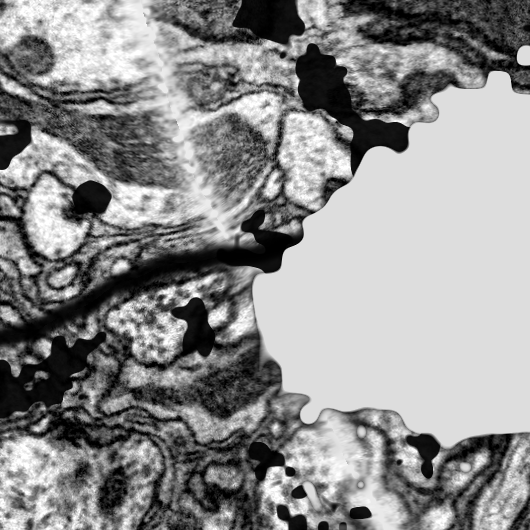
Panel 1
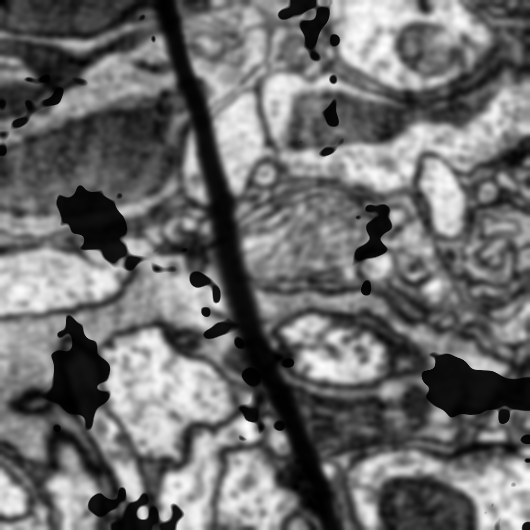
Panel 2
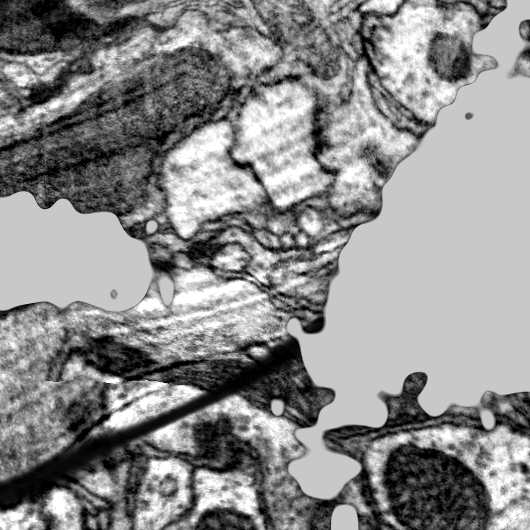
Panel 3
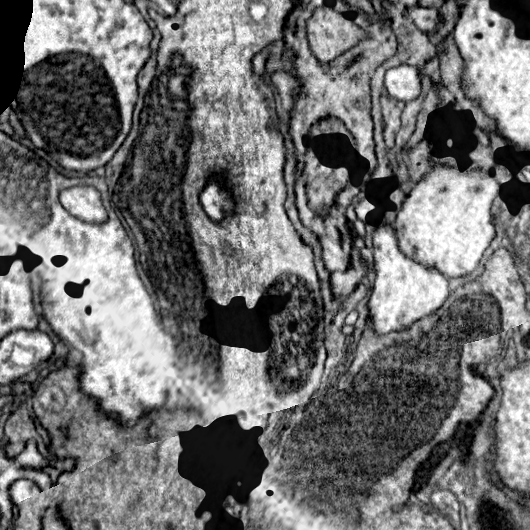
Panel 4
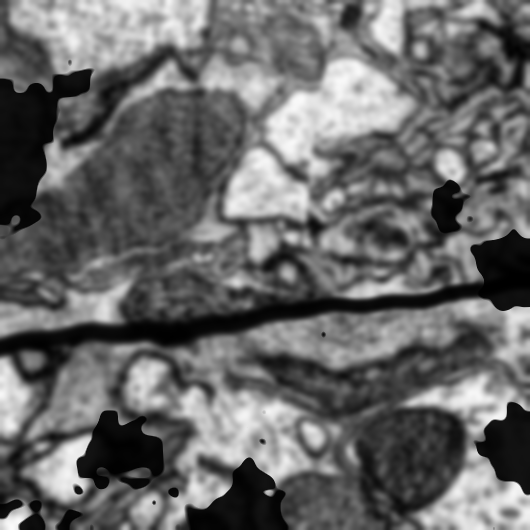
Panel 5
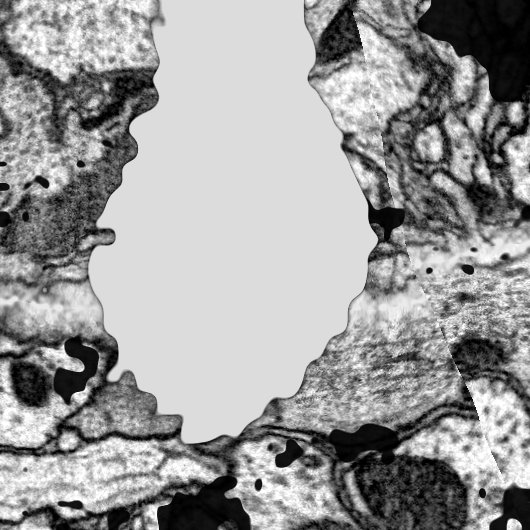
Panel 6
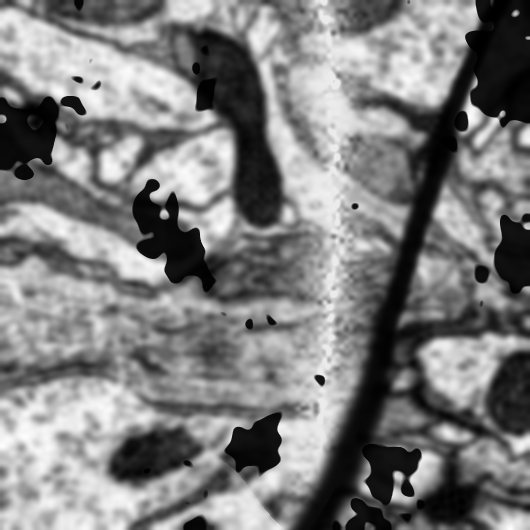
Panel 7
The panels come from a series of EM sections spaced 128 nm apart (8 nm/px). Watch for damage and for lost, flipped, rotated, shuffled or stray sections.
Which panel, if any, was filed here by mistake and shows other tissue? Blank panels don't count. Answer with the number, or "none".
none

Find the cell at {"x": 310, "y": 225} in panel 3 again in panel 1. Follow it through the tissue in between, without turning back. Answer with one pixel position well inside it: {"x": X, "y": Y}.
{"x": 272, "y": 187}

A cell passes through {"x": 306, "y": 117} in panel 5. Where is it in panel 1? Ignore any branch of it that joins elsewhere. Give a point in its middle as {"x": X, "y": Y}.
{"x": 309, "y": 157}

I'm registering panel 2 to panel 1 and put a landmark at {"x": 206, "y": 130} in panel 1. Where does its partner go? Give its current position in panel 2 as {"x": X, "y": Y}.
{"x": 306, "y": 87}

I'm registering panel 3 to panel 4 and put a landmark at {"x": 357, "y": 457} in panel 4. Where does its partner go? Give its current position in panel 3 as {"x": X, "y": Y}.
{"x": 67, "y": 159}

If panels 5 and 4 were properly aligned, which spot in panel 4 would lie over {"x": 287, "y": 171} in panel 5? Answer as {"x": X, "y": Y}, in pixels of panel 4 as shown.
{"x": 415, "y": 238}

